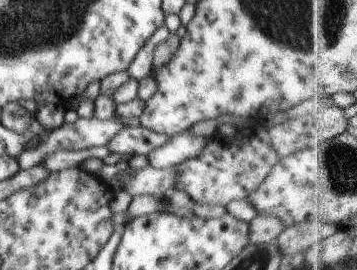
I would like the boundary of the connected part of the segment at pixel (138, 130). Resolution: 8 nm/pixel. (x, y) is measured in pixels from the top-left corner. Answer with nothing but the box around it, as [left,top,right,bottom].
[106,125,171,156]

